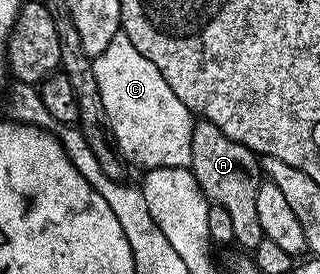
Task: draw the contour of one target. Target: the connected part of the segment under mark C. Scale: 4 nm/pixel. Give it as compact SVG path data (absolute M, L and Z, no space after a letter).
M124 31L117 32L111 39L111 43L107 43L107 48L100 55L92 58L92 62L95 80L99 85L107 118L110 120L110 131L116 141L115 148L124 160L130 166L142 165L141 169L145 171L155 168L192 166L195 161L193 139L195 117L181 102L179 95L175 95L175 91L171 91L171 87L167 83L167 79L163 79L159 67L155 67L155 63L151 63L151 59L147 59L147 55L139 55L139 51L135 51L135 43L131 43L131 39L127 39Z

